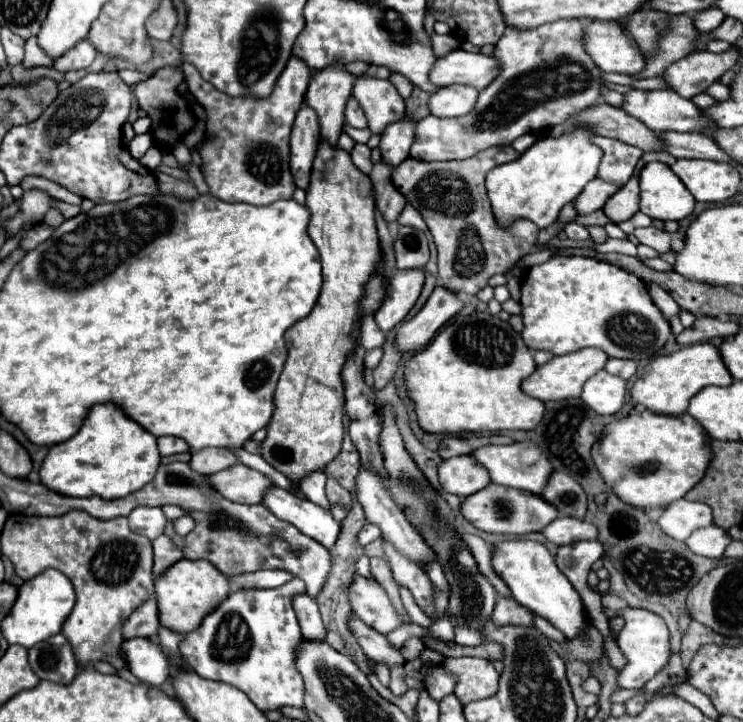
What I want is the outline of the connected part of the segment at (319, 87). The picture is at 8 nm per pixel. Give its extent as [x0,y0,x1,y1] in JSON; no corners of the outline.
[305,64,355,148]

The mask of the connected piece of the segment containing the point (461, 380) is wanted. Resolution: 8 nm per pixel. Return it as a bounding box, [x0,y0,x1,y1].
[405,312,545,432]

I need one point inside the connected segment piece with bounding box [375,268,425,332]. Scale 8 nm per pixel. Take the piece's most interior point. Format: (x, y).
(404, 288)

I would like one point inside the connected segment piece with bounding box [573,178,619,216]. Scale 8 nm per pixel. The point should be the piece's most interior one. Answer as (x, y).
(593, 198)

